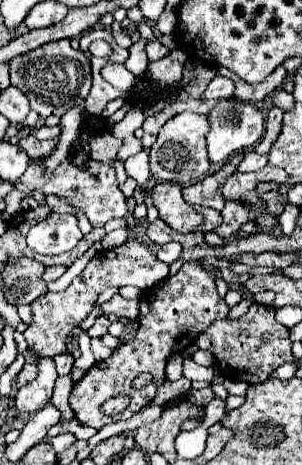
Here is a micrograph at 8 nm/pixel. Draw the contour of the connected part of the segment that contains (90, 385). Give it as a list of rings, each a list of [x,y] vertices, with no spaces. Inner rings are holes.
[[[180,269],[174,277],[166,277],[166,279],[162,279],[162,283],[156,283],[154,287],[144,291],[144,295],[140,297],[140,315],[138,315],[140,331],[134,337],[134,341],[122,345],[108,359],[96,363],[74,385],[74,389],[70,393],[70,407],[82,425],[92,423],[92,427],[100,429],[102,423],[106,425],[112,421],[128,419],[132,413],[140,411],[146,403],[150,403],[154,399],[156,389],[166,381],[166,375],[164,375],[166,359],[172,353],[176,353],[176,351],[180,353],[188,345],[192,345],[194,339],[212,321],[228,315],[228,305],[224,303],[224,299],[218,297],[214,281],[216,281],[216,275],[208,269]],[[142,371],[152,373],[154,381],[150,385],[146,385],[144,389],[134,391],[130,387],[130,383]],[[116,395],[128,395],[130,397],[130,405],[128,405],[126,413],[122,413],[118,417],[102,415],[102,403],[110,397],[116,397]]]

